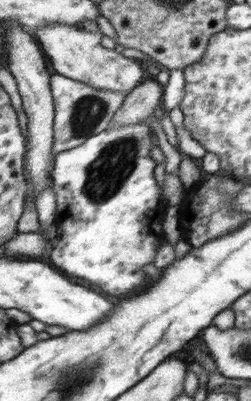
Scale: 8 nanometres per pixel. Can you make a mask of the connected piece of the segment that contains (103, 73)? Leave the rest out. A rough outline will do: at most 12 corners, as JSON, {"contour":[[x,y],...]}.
{"contour":[[47,23],[33,32],[54,73],[128,93],[140,66],[100,33]]}

